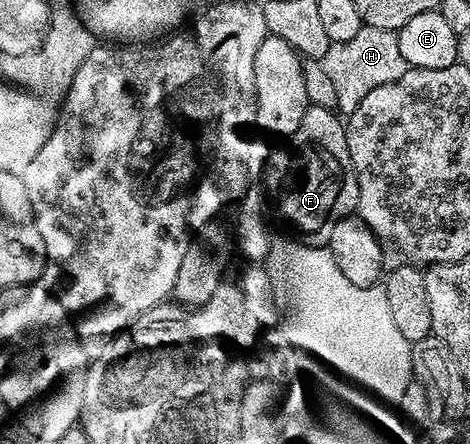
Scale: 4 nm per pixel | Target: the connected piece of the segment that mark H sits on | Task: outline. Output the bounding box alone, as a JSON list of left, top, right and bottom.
[320,24,410,114]

